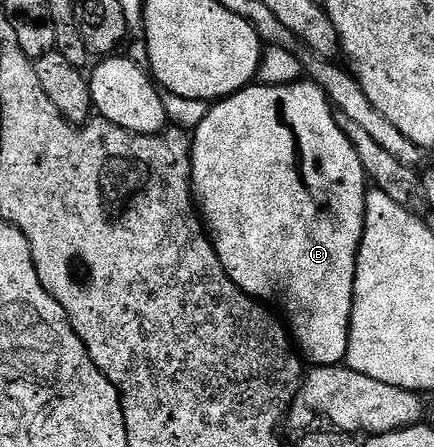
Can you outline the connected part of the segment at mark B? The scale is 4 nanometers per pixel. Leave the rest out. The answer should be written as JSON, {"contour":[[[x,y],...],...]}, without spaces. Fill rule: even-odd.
{"contour":[[[301,79],[291,85],[251,83],[239,93],[234,93],[231,97],[223,97],[207,112],[198,128],[193,130],[190,176],[192,192],[196,198],[200,216],[208,230],[210,240],[214,242],[214,249],[218,253],[220,263],[232,279],[232,283],[236,283],[236,287],[240,287],[249,297],[259,302],[282,301],[283,307],[286,308],[285,320],[288,322],[288,332],[293,344],[297,352],[311,366],[343,364],[350,338],[350,316],[354,306],[354,280],[358,266],[358,252],[362,246],[362,232],[366,226],[368,178],[360,163],[360,155],[356,155],[356,147],[352,147],[348,135],[342,130],[336,110],[326,97],[326,92],[313,81]]]}

